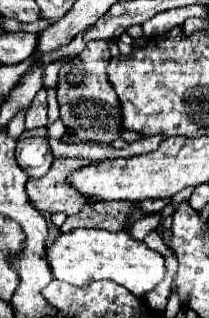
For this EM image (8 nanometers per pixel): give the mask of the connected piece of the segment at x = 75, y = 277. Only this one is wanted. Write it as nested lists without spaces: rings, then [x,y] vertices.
[[[79,228],[69,234],[59,234],[55,242],[47,246],[47,262],[51,264],[53,278],[67,284],[87,286],[95,280],[113,280],[139,298],[153,290],[165,276],[165,258],[147,248],[145,242],[133,240],[125,230],[105,232]]]

